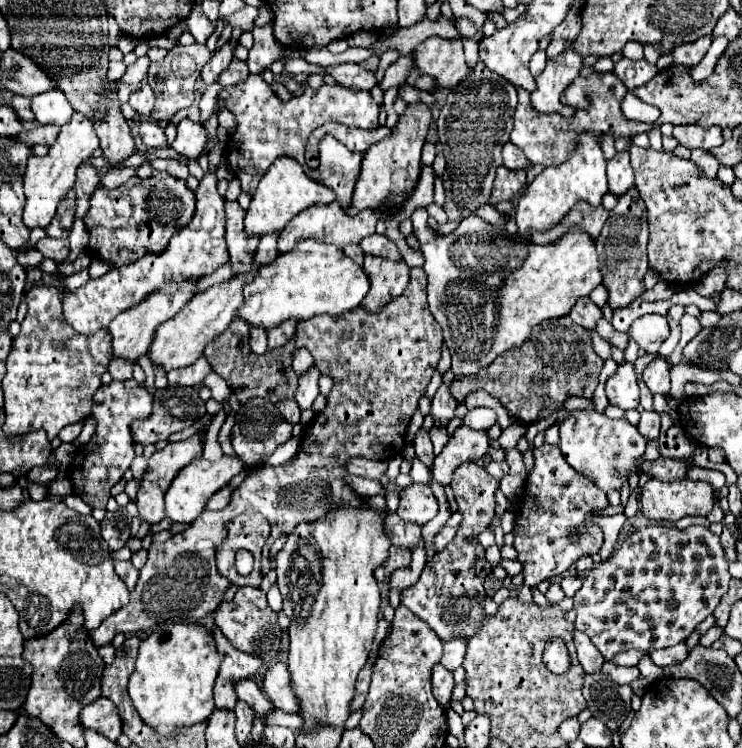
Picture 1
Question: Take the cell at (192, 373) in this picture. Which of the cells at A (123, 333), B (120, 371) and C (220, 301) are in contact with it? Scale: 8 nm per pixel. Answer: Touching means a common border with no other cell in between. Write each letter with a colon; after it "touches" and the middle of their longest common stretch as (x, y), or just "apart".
A: apart
B: apart
C: touches (185, 367)

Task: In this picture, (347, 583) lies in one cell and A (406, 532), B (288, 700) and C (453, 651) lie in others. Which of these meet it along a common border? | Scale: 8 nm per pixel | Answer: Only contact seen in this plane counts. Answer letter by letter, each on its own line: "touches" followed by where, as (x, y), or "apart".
A: touches (387, 530)
B: touches (292, 687)
C: apart

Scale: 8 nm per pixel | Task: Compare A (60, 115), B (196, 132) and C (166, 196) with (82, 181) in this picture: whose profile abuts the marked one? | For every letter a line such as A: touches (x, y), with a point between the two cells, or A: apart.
A: apart
B: apart
C: touches (89, 202)

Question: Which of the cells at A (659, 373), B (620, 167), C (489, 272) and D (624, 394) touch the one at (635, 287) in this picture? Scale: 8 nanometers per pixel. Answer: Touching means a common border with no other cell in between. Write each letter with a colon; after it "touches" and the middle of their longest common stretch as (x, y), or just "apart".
A: apart
B: touches (626, 191)
C: touches (598, 262)
D: apart

